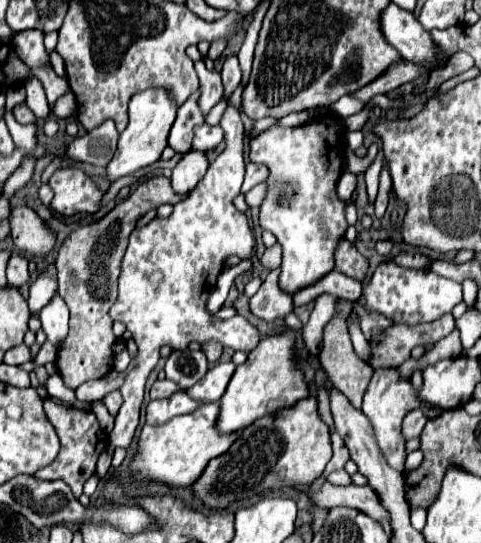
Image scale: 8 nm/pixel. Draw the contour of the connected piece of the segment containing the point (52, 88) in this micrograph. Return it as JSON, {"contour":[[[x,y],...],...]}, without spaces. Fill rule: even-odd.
{"contour":[[[40,67],[40,69],[32,69],[32,77],[38,79],[44,87],[44,93],[46,93],[46,99],[48,99],[48,107],[50,107],[50,113],[54,109],[54,103],[60,95],[64,95],[68,91],[68,81],[58,77],[54,71],[48,71],[48,67]]]}

